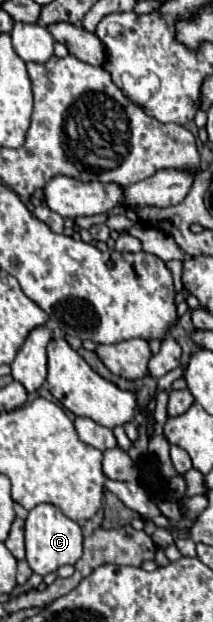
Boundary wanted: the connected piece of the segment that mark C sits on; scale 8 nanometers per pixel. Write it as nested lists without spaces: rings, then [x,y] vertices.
[[[53,504],[35,506],[25,520],[25,548],[27,548],[27,564],[33,572],[45,576],[49,572],[57,572],[57,568],[65,564],[75,564],[83,554],[83,532],[81,526],[67,518]]]

